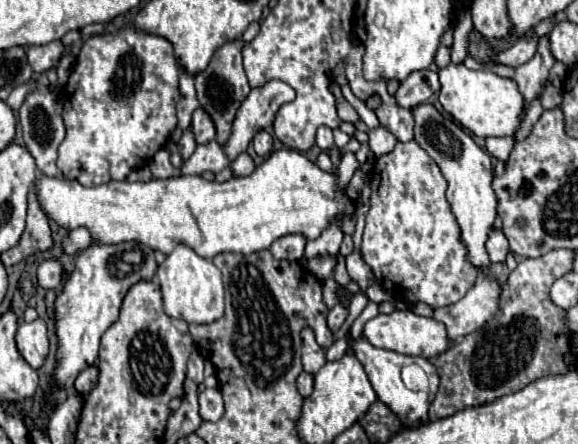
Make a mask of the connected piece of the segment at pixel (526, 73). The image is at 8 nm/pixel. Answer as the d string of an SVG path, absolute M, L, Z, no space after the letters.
M539 38L539 46L537 46L537 54L525 64L515 68L515 82L519 86L519 92L525 100L525 108L519 116L519 120L525 118L525 112L529 108L529 104L535 98L541 98L541 94L545 92L547 84L549 84L549 72L555 64L555 58L549 52L549 38Z

